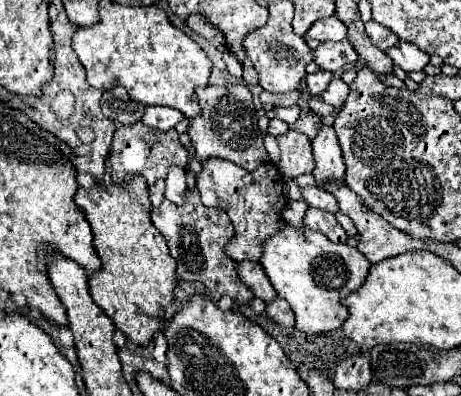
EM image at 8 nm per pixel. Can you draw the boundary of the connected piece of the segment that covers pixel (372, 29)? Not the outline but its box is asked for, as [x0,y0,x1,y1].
[366,20,400,52]

